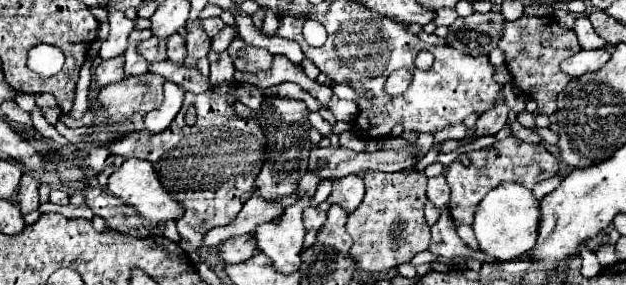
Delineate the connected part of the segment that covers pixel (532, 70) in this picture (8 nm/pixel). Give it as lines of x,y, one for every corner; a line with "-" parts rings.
520,16
516,22
506,22
502,28
502,36
498,48
506,54
506,66
514,76
514,84
526,98
538,102
540,114
554,114
556,112
556,96
566,84
572,80
568,74
560,72
560,62
568,56
580,52
580,44
576,40
574,30
560,28
552,18
530,18

